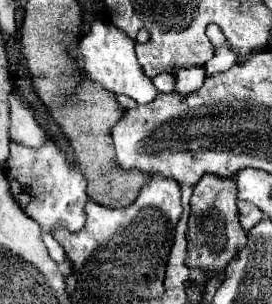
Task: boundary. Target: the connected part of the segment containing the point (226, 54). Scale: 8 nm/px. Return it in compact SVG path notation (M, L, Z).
M211 25L211 27L207 29L207 37L211 39L211 43L215 50L213 59L205 65L207 75L221 73L221 71L229 69L231 65L235 65L237 55L235 55L228 41L225 41L225 35L221 33L221 29L219 29L219 27L215 27L215 25Z

